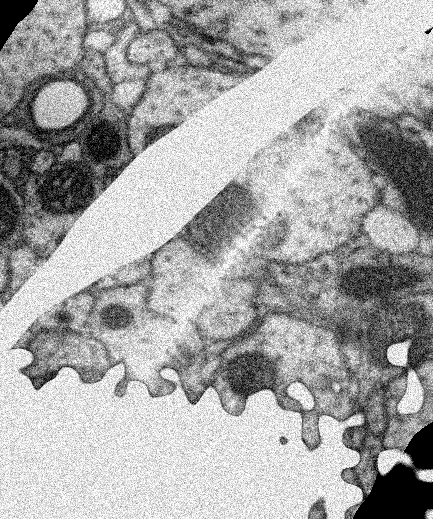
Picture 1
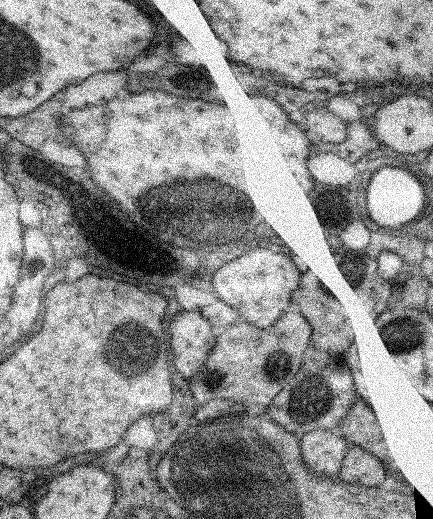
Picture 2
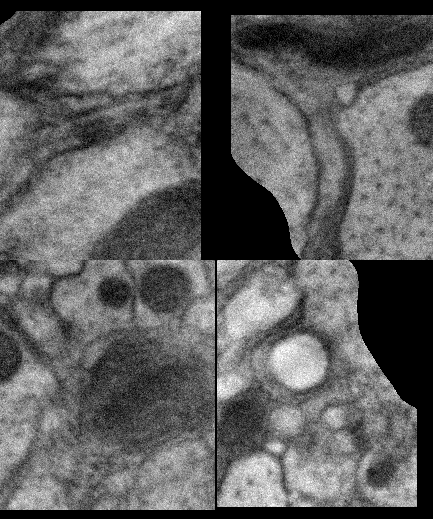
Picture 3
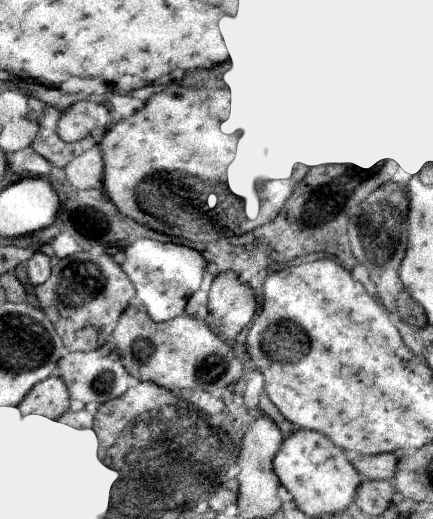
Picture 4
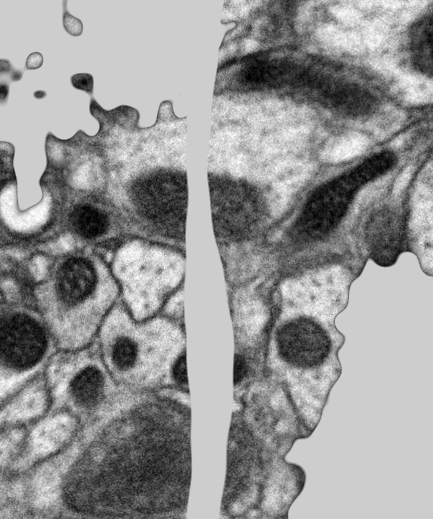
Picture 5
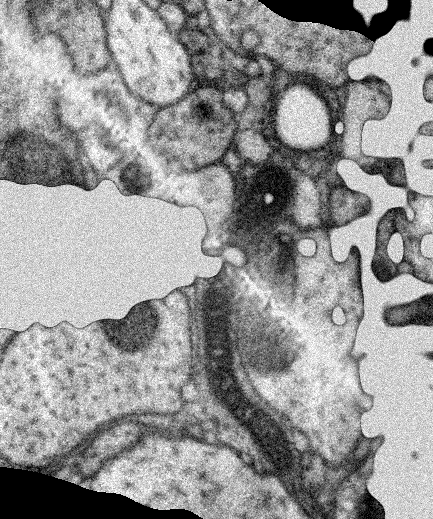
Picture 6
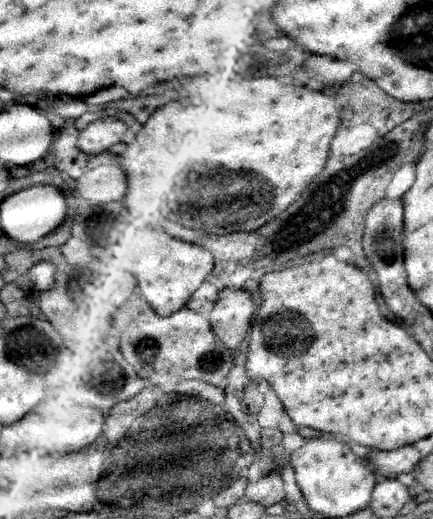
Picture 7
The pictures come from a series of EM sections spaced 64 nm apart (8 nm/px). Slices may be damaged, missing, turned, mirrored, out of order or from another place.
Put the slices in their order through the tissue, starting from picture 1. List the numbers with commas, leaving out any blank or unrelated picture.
1, 4, 5, 7, 2, 3, 6

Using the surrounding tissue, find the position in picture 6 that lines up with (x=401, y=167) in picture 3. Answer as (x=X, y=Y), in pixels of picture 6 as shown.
(x=102, y=370)

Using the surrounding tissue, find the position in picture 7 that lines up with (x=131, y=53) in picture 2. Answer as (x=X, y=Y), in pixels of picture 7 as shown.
(x=286, y=35)

